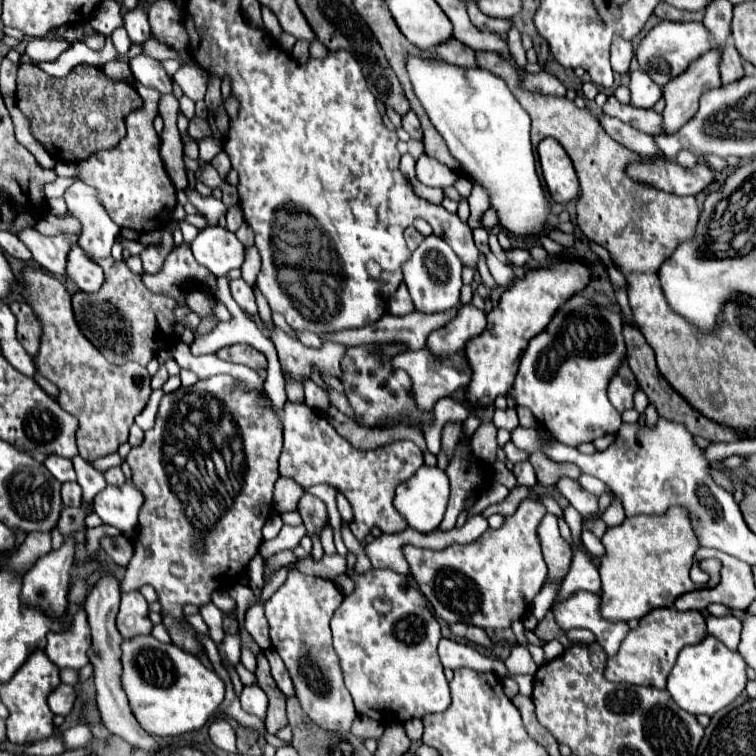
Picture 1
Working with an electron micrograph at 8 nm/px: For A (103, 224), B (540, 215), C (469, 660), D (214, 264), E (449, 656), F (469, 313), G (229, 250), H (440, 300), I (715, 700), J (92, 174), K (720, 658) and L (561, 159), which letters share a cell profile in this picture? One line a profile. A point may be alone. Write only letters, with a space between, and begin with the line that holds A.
A
B
C E
D G
F
H
I K
J
L

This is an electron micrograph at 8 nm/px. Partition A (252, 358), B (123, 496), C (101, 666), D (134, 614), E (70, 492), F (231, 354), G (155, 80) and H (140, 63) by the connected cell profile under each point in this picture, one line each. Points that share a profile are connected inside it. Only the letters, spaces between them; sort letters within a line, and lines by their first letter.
A F
B
C
D
E
G H

